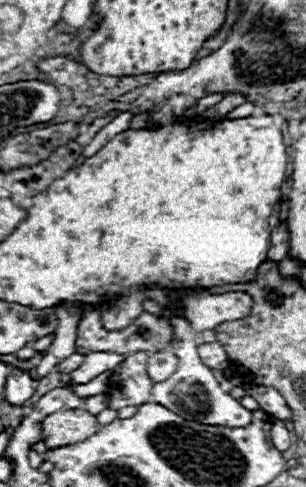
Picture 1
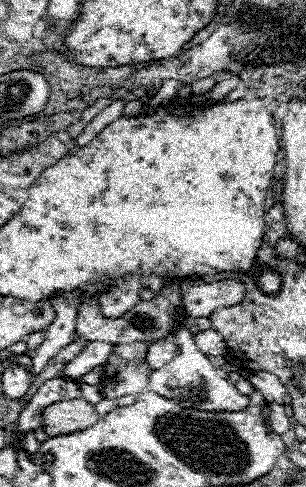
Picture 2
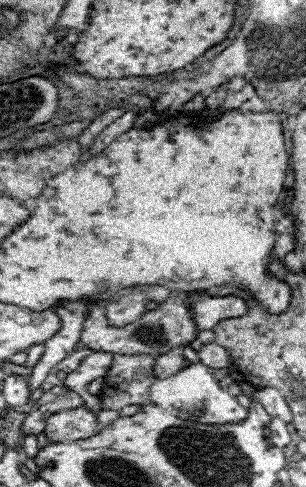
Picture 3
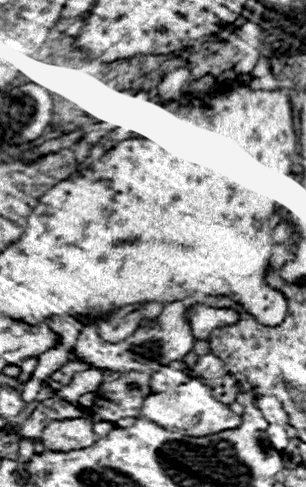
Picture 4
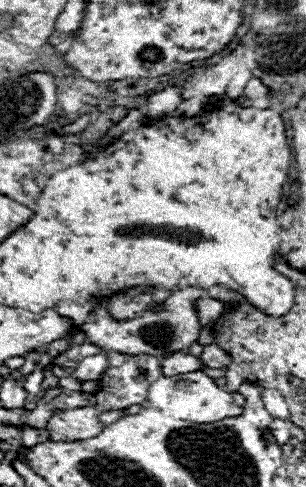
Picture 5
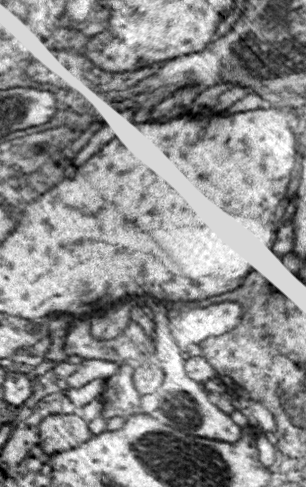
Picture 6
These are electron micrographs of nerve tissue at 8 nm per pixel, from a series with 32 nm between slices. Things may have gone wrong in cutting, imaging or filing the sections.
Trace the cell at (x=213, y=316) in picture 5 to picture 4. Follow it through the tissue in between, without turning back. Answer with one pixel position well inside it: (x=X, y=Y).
(x=203, y=320)

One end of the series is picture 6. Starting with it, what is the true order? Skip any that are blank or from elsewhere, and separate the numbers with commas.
6, 1, 2, 3, 4, 5

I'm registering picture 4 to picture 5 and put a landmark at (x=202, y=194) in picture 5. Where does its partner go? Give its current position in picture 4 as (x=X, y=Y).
(x=197, y=205)

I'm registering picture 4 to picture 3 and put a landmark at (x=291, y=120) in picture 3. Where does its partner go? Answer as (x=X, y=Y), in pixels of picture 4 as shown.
(x=300, y=101)

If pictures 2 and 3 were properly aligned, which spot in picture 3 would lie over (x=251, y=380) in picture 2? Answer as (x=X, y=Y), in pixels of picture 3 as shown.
(x=253, y=394)

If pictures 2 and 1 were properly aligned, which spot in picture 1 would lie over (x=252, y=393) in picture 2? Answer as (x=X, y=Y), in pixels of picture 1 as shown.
(x=254, y=407)

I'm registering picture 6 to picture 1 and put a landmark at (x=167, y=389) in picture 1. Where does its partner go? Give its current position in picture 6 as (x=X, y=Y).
(x=155, y=400)

